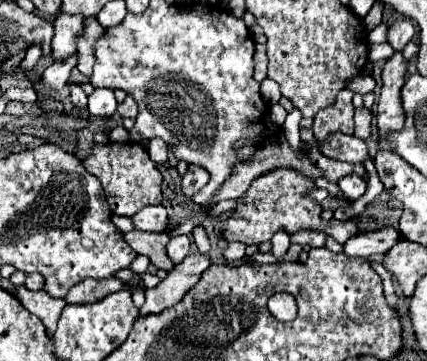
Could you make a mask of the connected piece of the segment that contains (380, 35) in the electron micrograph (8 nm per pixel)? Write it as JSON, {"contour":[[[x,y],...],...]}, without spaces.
{"contour":[[[384,23],[379,24],[375,29],[373,29],[368,34],[369,43],[386,43],[387,42],[387,30],[388,26]]]}

